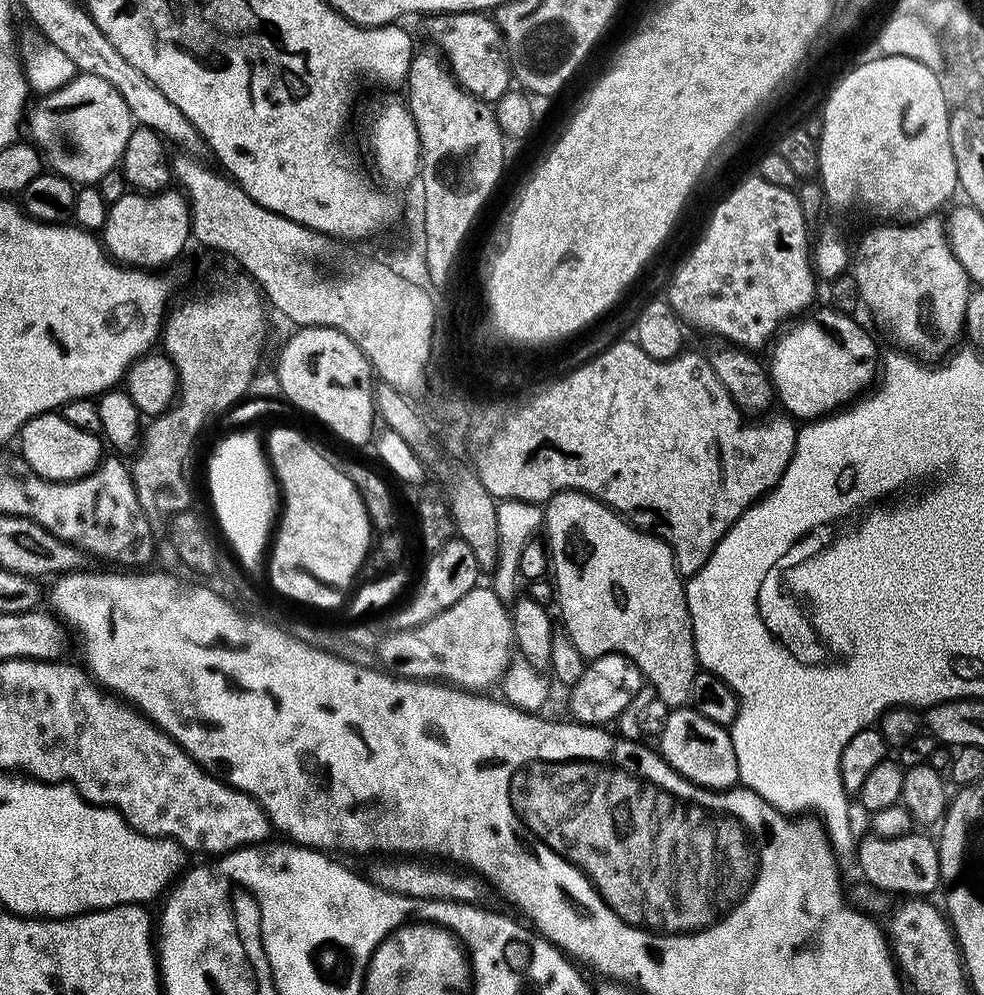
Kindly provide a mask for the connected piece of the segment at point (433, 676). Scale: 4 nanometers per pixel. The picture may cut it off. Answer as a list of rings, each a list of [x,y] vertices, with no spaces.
[[[477,586],[458,599],[449,609],[443,610],[424,625],[414,629],[392,630],[392,640],[380,644],[381,669],[400,678],[423,678],[429,682],[447,682],[461,690],[488,690],[491,684],[501,683],[504,672],[514,656],[512,617],[509,605],[502,603],[491,587]]]

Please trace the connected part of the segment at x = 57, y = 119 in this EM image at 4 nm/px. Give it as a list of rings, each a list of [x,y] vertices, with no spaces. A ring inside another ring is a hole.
[[[77,74],[60,89],[48,95],[41,95],[36,104],[33,103],[26,112],[26,132],[34,143],[40,147],[49,169],[57,176],[72,181],[77,186],[99,185],[102,177],[112,168],[119,165],[124,157],[126,142],[130,138],[134,121],[126,102],[122,102],[122,94],[110,86],[110,82],[102,78],[94,78],[94,74]]]

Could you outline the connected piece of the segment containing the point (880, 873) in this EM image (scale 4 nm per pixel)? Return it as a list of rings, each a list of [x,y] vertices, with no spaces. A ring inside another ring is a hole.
[[[875,834],[861,839],[856,845],[854,864],[876,888],[884,892],[901,892],[904,898],[928,898],[931,892],[941,887],[940,849],[937,841],[928,836],[895,836],[886,838]]]

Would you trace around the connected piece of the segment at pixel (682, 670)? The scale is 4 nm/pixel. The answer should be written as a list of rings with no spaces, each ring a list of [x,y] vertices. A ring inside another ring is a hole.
[[[560,492],[556,496],[551,496],[544,508],[543,531],[548,531],[546,547],[550,553],[550,568],[554,573],[555,599],[560,606],[560,616],[564,619],[563,631],[566,633],[568,641],[586,658],[593,658],[612,653],[620,653],[628,656],[637,664],[637,670],[641,677],[648,679],[647,687],[654,693],[657,701],[669,704],[669,709],[675,710],[685,707],[690,701],[690,686],[694,686],[694,678],[698,671],[698,661],[696,658],[696,643],[694,642],[694,630],[692,629],[692,619],[688,609],[688,593],[685,581],[682,579],[680,571],[676,568],[676,559],[670,550],[670,546],[661,540],[659,536],[641,530],[635,524],[629,524],[619,512],[608,508],[600,500],[588,496],[584,492]]]

